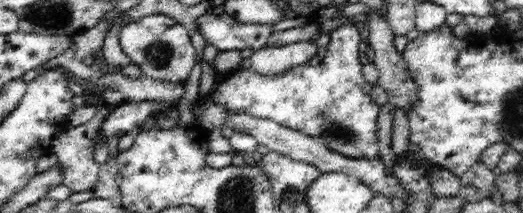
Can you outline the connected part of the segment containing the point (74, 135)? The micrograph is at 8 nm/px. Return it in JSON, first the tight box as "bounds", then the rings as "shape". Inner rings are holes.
{"bounds":[51,105,112,193],"shape":[[[106,105],[99,109],[88,122],[76,127],[68,127],[62,133],[56,134],[51,143],[51,153],[57,157],[57,165],[63,171],[62,184],[66,185],[72,193],[80,191],[95,191],[98,183],[98,173],[101,165],[94,160],[94,139],[102,125],[102,117],[107,117],[112,107]]]}

